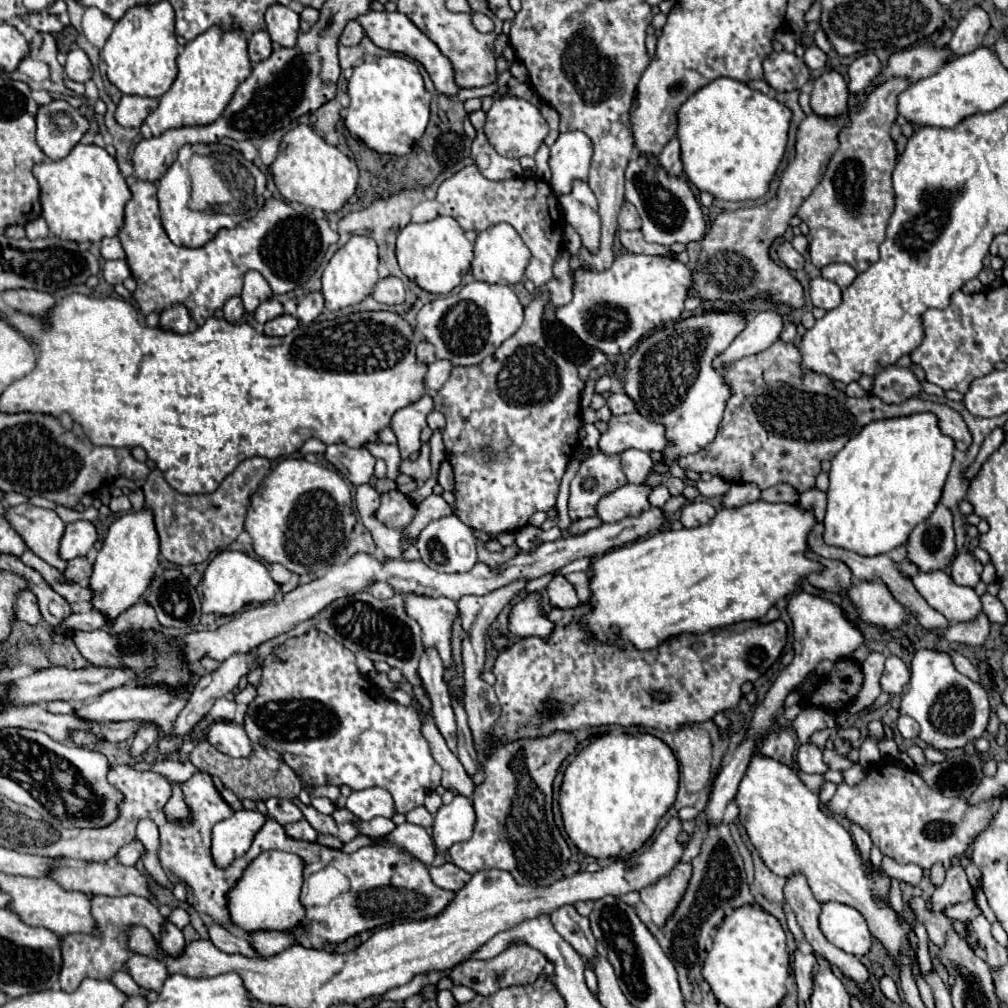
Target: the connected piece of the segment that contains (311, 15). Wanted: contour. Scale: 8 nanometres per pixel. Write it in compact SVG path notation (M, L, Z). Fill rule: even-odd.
M303 8L303 12L301 12L301 32L307 32L317 22L317 16L319 16L319 10Z

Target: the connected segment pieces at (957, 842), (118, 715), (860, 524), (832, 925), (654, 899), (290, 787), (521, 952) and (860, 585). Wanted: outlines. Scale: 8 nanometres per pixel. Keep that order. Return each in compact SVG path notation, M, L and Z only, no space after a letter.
M891 760L871 766L859 786L839 784L827 804L831 812L843 814L847 820L859 824L883 854L899 864L917 864L923 870L929 870L937 862L951 866L955 858L959 858L965 868L971 862L967 848L989 828L989 820L993 820L993 812L997 812L999 806L1001 798L989 798L977 804L969 804L969 800L961 798L945 798L933 792L917 772L901 768Z
M131 684L131 686L121 686L115 690L109 690L101 694L97 700L83 704L81 708L75 710L75 716L85 718L85 720L95 720L95 722L121 722L121 720L149 720L157 724L165 734L171 734L173 720L181 712L181 708L187 704L187 696L173 696L169 688L141 688L141 684Z
M933 412L873 420L831 462L825 542L865 556L903 546L911 530L937 506L953 464L955 442L941 434Z
M825 902L819 926L831 944L853 956L861 958L871 950L871 932L865 918L847 904Z
M679 862L669 876L661 878L655 886L641 890L641 900L651 910L651 920L659 928L667 924L669 916L677 910L677 904L681 904L681 896L689 886L691 870L693 866L689 862Z
M201 740L191 752L191 762L199 770L203 770L211 776L218 776L223 786L229 788L239 800L243 800L243 798L267 800L271 796L293 800L299 796L299 790L301 790L301 780L297 778L297 774L281 758L277 758L273 752L269 752L267 748L263 748L259 744L253 744L253 756L231 758L231 756L217 752L209 742Z
M513 944L509 946L505 952L501 952L499 956L491 958L491 960L467 960L463 962L459 968L455 968L451 972L451 980L473 980L473 988L479 988L479 994L493 994L501 988L507 986L515 986L515 984L531 984L537 980L539 972L545 966L545 956L541 956L541 952L537 952L535 948L527 946L527 944Z
M855 582L847 590L851 602L861 610L865 622L877 624L887 630L895 630L909 616L903 604L899 604L883 584L875 582Z

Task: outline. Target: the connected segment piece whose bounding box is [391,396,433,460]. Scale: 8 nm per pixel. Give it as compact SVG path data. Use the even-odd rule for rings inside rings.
M423 396L419 402L409 404L405 408L401 408L393 420L391 420L391 428L397 436L397 446L401 450L401 458L407 460L411 452L419 450L419 434L421 430L427 426L425 416L433 410L433 400L429 396Z

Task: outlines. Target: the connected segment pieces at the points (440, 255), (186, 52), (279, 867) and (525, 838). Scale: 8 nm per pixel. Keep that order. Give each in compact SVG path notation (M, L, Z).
M439 216L423 224L407 224L397 236L395 252L401 272L411 282L433 294L449 294L469 272L469 264L473 260L473 242L465 238L465 230L457 224L457 220Z
M213 26L185 44L183 52L177 56L177 68L179 74L171 90L159 98L159 106L145 120L155 136L169 128L211 124L221 116L239 82L251 74L247 38L239 28L223 30Z
M267 850L261 852L237 880L237 884L227 892L227 910L231 922L241 928L245 934L253 932L293 932L305 920L305 908L299 902L301 886L303 886L303 868L305 862L297 854Z
M553 732L553 736L537 736L537 740L513 740L509 744L497 744L491 740L493 752L485 760L487 780L475 788L473 792L473 806L477 814L477 824L473 830L471 840L453 844L449 848L449 858L461 870L475 874L487 868L507 870L519 884L527 886L547 886L557 878L563 878L565 864L571 858L569 846L563 840L559 828L553 820L551 800L553 800L553 780L561 766L561 762L575 752L577 738L573 732Z

